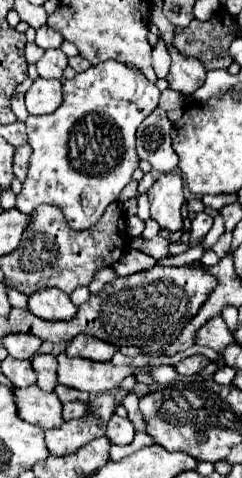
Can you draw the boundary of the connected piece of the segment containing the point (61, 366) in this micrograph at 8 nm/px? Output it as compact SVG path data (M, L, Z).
M64 352L56 356L58 360L58 384L74 390L84 390L90 394L100 394L112 390L122 378L132 376L136 366L114 366L112 362L92 362L86 358L70 358Z

